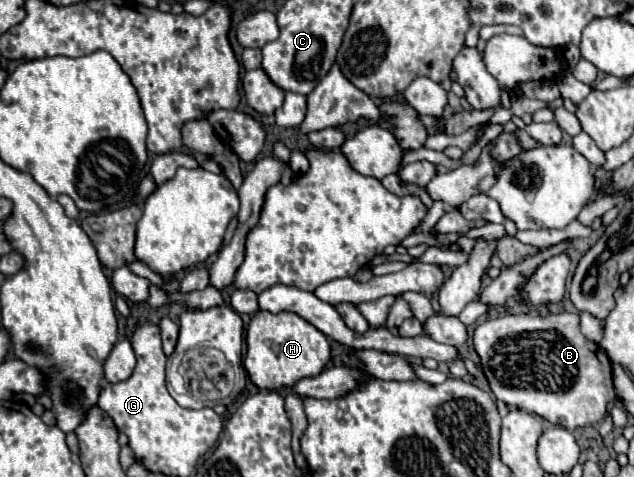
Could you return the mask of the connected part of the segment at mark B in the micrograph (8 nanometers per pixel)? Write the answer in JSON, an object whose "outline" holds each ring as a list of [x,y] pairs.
{"outline":[[[563,311],[549,313],[545,317],[505,315],[497,319],[487,319],[475,329],[473,345],[481,357],[485,377],[495,397],[527,413],[535,413],[553,425],[561,425],[565,429],[595,425],[597,421],[605,419],[607,405],[615,399],[611,361],[597,343],[589,341],[581,333],[577,313]]]}

